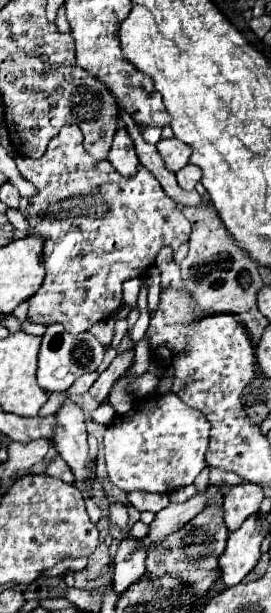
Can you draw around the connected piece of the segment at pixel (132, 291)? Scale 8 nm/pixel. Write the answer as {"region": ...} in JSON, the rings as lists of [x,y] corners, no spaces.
{"region":[[[132,278],[124,284],[124,302],[128,306],[136,306],[136,298],[138,298],[138,290],[140,290],[140,280],[138,278]]]}

